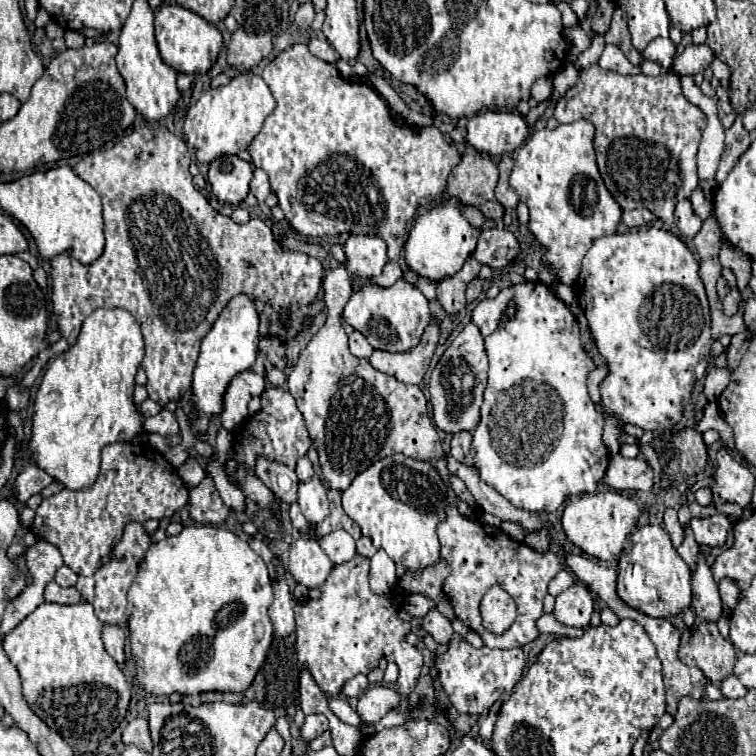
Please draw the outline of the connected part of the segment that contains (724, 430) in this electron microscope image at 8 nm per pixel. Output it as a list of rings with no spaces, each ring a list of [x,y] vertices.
[[[708,403],[708,407],[704,409],[702,419],[700,419],[700,421],[698,421],[698,425],[696,425],[696,431],[700,431],[700,433],[704,433],[706,429],[716,429],[716,431],[720,433],[722,441],[724,441],[730,449],[734,449],[732,429],[728,427],[728,423],[724,421],[724,417],[720,415],[720,411],[718,411],[718,405],[716,405],[716,403]]]

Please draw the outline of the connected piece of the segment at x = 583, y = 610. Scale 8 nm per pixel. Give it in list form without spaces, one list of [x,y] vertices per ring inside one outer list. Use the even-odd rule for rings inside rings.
[[[574,583],[570,589],[556,597],[552,615],[558,623],[566,627],[588,627],[590,615],[594,611],[594,601],[584,583]]]

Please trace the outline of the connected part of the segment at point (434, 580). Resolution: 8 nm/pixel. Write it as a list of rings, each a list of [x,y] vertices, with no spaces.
[[[441,559],[440,563],[434,565],[434,567],[428,567],[428,569],[415,573],[405,572],[404,577],[398,580],[398,584],[402,585],[408,593],[424,593],[424,595],[428,595],[436,603],[436,609],[444,617],[454,621],[456,619],[454,609],[450,607],[448,599],[442,593],[442,585],[450,573],[450,566],[445,560]]]

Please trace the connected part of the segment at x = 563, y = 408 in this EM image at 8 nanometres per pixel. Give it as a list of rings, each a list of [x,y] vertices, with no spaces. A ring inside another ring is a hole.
[[[526,281],[502,289],[494,299],[482,299],[472,311],[472,323],[480,329],[490,359],[482,415],[472,435],[474,465],[482,481],[494,487],[514,507],[534,513],[552,513],[570,495],[594,493],[606,473],[610,453],[602,443],[604,417],[596,411],[588,395],[586,375],[594,369],[594,363],[580,345],[576,317],[550,287]],[[510,301],[516,303],[516,315],[504,321],[502,313]]]

